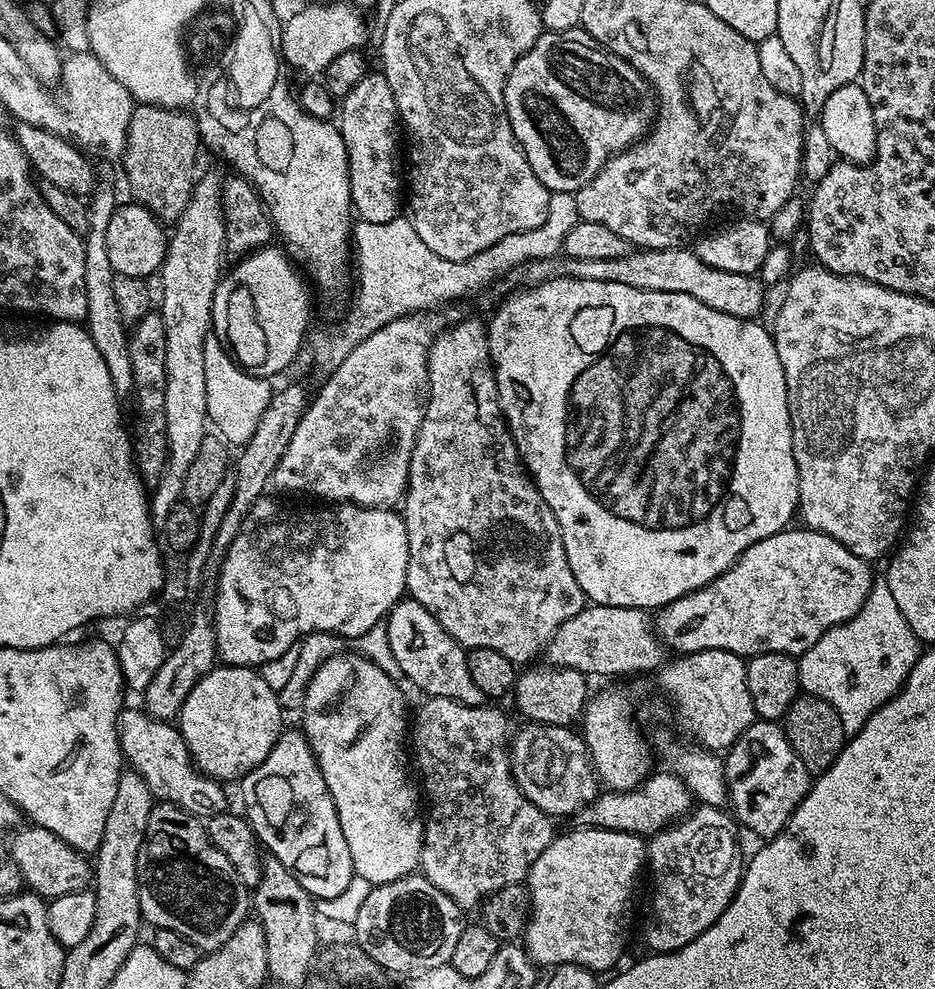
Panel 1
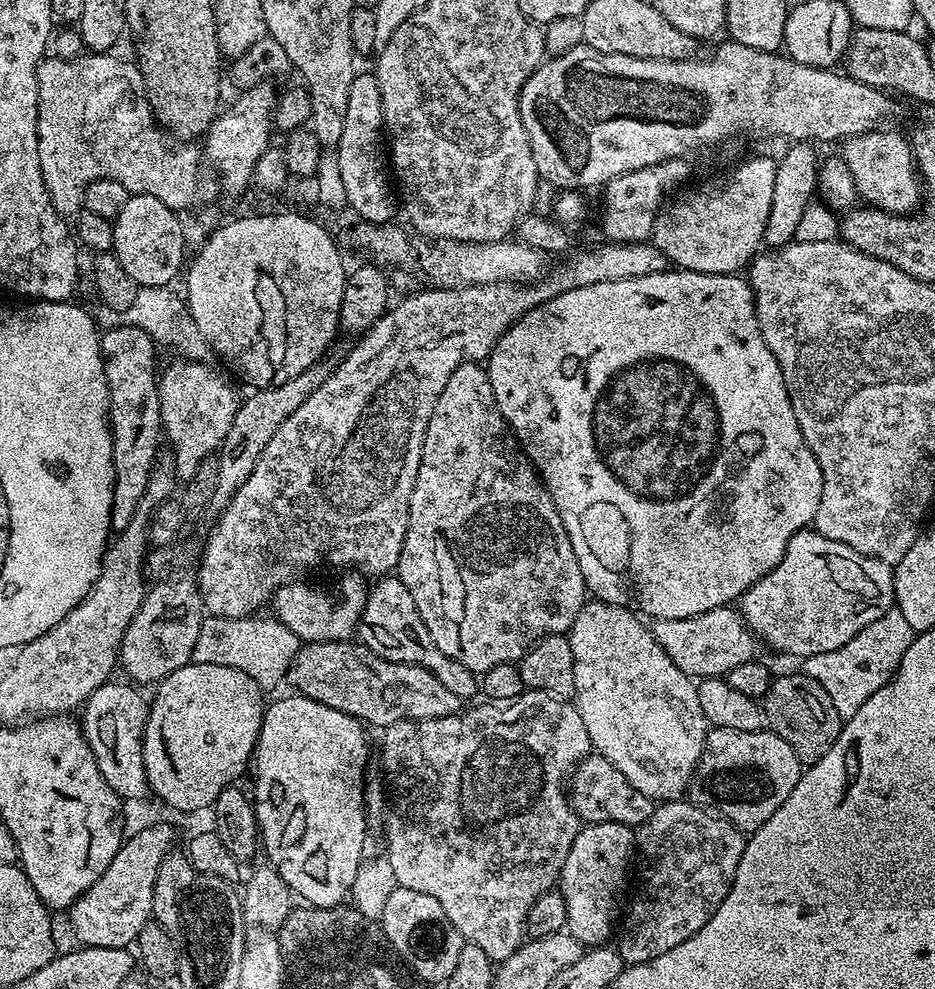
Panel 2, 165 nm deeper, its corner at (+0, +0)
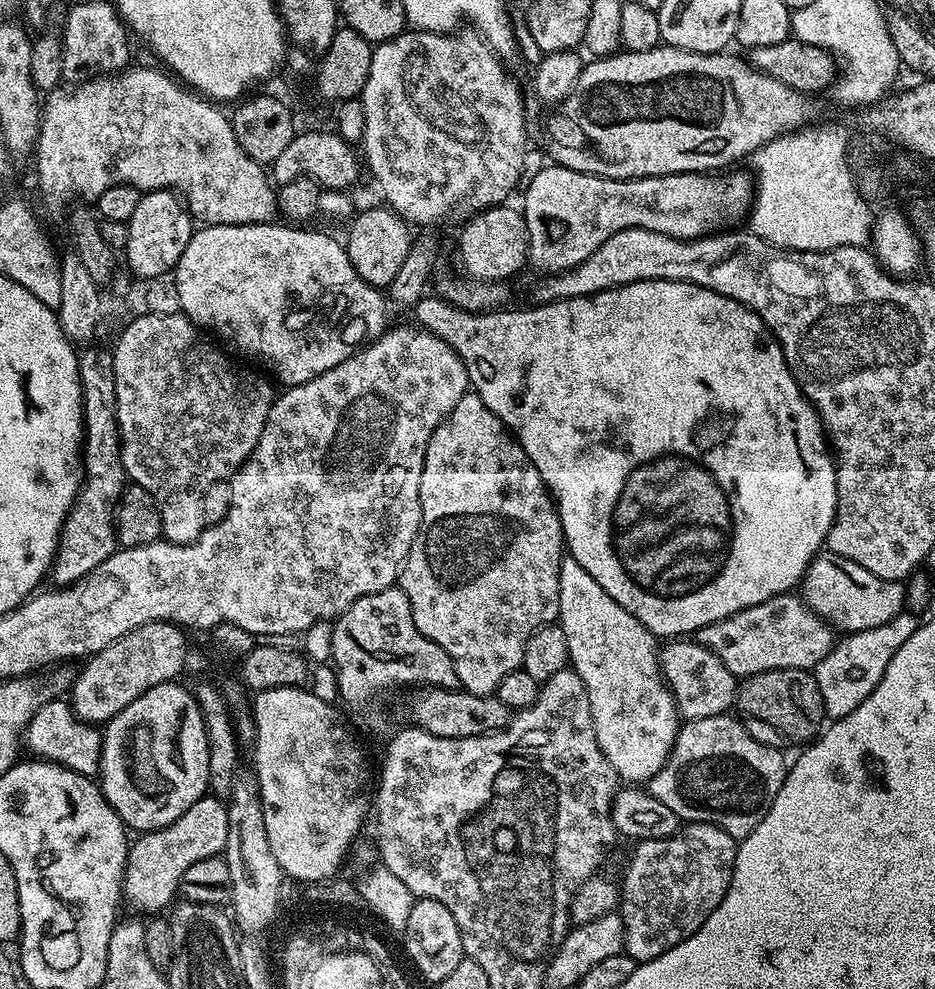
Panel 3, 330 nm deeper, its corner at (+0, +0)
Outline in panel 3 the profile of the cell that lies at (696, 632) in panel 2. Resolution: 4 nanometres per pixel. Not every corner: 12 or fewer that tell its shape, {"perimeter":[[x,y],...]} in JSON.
{"perimeter":[[799,595],[738,610],[698,642],[743,678],[815,669],[834,629]]}

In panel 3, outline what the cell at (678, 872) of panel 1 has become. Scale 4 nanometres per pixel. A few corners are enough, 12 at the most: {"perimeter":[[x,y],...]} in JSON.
{"perimeter":[[685,823],[635,845],[624,952],[697,932],[732,881],[737,837]]}

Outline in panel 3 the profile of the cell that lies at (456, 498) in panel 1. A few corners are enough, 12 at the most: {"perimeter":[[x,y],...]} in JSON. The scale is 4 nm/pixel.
{"perimeter":[[466,394],[426,446],[398,587],[491,696],[559,617],[564,531]]}

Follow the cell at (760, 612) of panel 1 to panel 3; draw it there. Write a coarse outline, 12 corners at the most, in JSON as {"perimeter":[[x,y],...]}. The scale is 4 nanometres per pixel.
{"perimeter":[[821,551],[802,599],[844,634],[906,608],[901,581]]}

